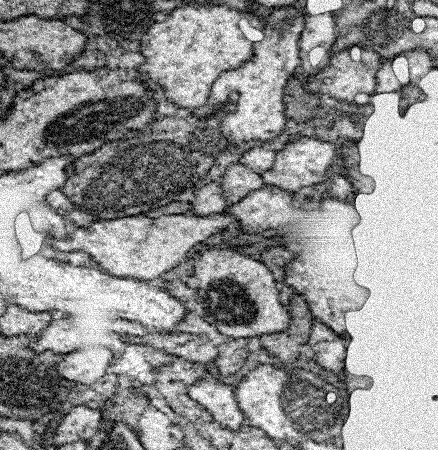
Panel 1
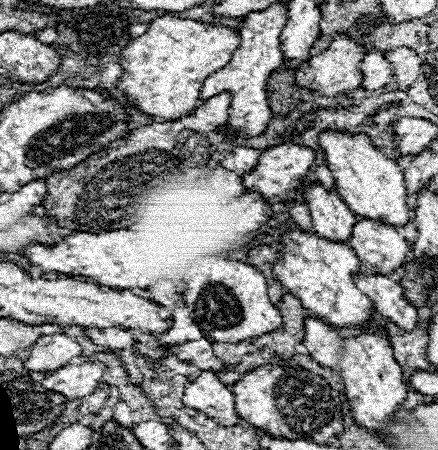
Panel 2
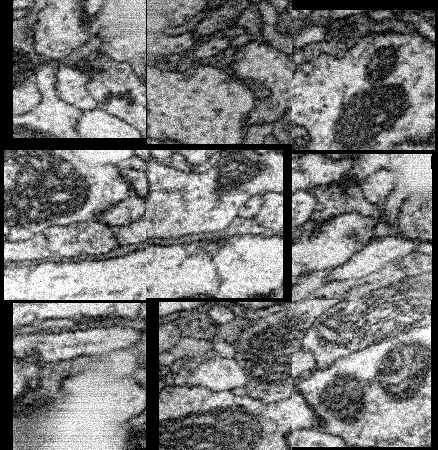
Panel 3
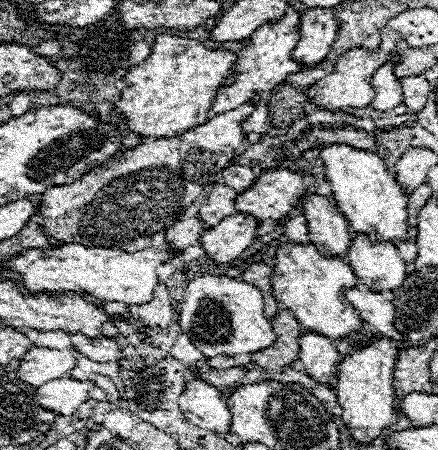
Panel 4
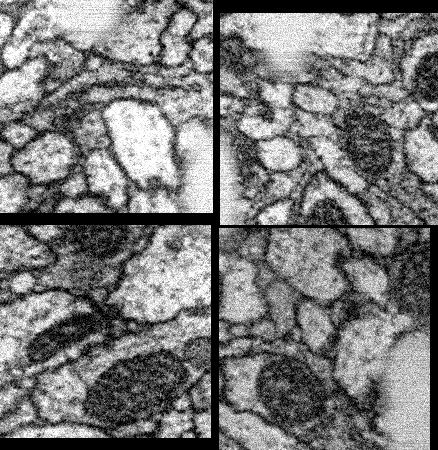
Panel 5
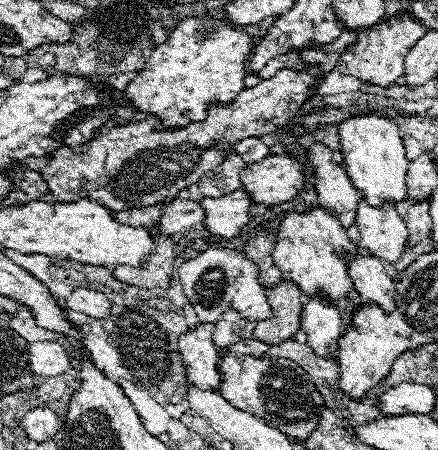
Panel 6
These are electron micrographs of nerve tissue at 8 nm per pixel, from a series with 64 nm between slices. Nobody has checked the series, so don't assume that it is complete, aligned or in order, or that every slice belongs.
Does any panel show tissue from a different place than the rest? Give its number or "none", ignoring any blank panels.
3

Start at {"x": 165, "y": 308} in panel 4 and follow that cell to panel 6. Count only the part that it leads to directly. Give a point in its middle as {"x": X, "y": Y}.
{"x": 157, "y": 273}

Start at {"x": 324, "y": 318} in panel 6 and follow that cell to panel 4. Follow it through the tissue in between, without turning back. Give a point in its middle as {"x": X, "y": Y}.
{"x": 321, "y": 360}

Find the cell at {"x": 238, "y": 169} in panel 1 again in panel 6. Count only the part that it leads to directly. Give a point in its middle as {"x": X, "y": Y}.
{"x": 226, "y": 178}

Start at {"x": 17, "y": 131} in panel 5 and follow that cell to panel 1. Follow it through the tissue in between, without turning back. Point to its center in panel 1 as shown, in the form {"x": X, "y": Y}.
{"x": 261, "y": 160}

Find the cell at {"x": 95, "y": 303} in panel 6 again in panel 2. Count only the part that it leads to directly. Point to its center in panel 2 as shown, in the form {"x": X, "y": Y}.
{"x": 114, "y": 338}

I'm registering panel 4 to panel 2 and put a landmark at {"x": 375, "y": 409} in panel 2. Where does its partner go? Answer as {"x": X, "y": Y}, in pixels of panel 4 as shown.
{"x": 371, "y": 434}

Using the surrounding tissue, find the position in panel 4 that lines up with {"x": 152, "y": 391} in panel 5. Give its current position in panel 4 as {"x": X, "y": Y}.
{"x": 151, "y": 208}

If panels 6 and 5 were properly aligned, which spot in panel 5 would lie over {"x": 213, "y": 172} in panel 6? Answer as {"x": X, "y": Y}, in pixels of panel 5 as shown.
{"x": 196, "y": 382}

